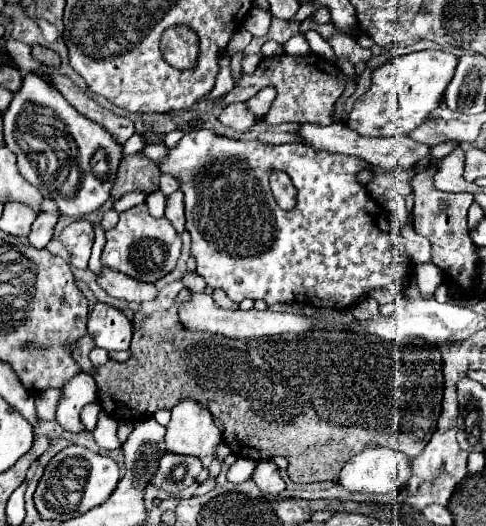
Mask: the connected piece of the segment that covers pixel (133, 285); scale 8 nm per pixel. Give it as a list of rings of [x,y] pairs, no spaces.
[[[103,268],[101,276],[97,276],[97,282],[105,288],[105,292],[109,296],[121,298],[121,300],[127,300],[127,302],[135,302],[135,304],[155,300],[157,294],[159,294],[155,284],[139,282],[139,280],[127,276],[127,274],[113,272],[113,270],[107,270],[107,268]]]

